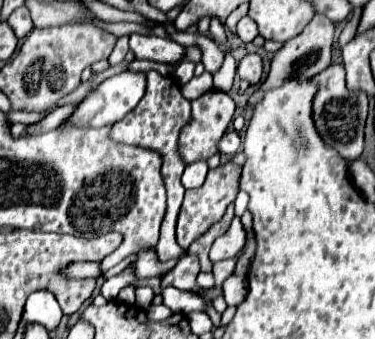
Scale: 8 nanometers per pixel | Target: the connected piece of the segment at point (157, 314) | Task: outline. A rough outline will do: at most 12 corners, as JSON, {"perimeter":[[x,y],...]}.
{"perimeter":[[164,304],[150,305],[148,319],[162,321],[173,314]]}

